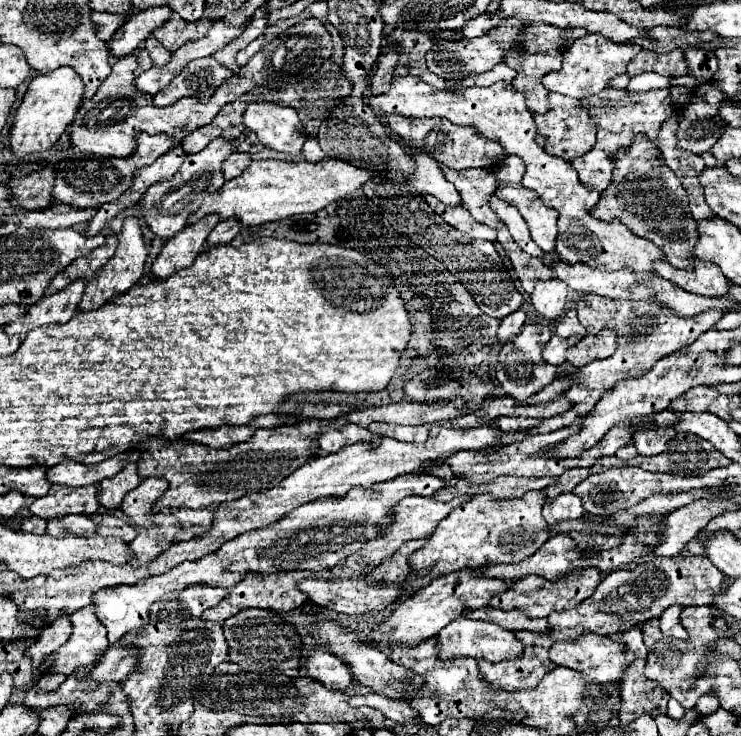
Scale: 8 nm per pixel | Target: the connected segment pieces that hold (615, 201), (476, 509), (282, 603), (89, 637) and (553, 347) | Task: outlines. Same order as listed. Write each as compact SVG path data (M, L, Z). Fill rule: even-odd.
M636 136L632 150L616 156L612 184L600 194L600 202L592 214L600 220L622 220L630 232L654 242L668 262L678 268L688 266L684 258L692 256L692 248L698 238L696 224L688 208L688 196L676 174L666 166L658 146L650 142L648 136Z
M572 468L564 472L554 486L546 490L530 490L524 496L508 498L508 500L492 500L488 494L474 496L472 500L464 502L464 506L454 508L436 528L436 532L428 538L426 546L412 552L408 556L410 574L404 580L408 584L408 596L414 596L416 588L430 584L436 576L450 574L462 570L464 566L480 568L488 564L502 564L502 562L520 562L536 552L546 540L546 520L542 516L542 506L556 498L562 492L574 490L588 476L588 468ZM428 570L426 576L416 576L416 572Z
M248 572L234 588L232 592L220 600L218 606L214 608L208 608L204 614L202 614L202 620L210 620L210 622L224 622L226 618L234 616L236 612L244 610L244 608L264 608L264 610L292 610L296 606L300 606L302 602L306 602L304 594L298 590L296 582L302 580L302 578L310 578L310 576L316 576L318 578L330 578L332 574L330 572L272 572L272 574L260 574L260 572Z
M90 604L70 616L72 636L54 654L50 654L42 666L42 674L70 674L78 666L98 664L102 652L110 646L106 638L106 628L96 616L96 608Z
M552 335L550 342L544 346L542 350L542 356L546 362L554 362L554 364L560 364L564 362L564 350L570 348L572 344L576 344L581 339L580 336L570 336L570 338L562 338L558 335Z

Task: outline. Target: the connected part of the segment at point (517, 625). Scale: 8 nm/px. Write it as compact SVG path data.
M484 606L484 608L476 608L476 610L468 608L468 610L464 610L464 616L474 618L474 620L496 622L506 630L548 632L546 618L528 618L528 616L524 616L524 612L520 612L520 608L512 608L512 610L500 610L500 608L492 608L492 606Z

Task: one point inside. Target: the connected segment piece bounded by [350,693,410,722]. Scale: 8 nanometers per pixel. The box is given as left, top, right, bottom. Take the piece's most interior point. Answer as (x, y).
(398, 711)

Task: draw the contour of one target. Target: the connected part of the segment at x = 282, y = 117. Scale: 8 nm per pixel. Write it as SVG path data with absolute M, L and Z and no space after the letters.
M248 104L244 112L244 126L254 130L266 148L288 154L298 154L308 138L296 110L280 104Z

